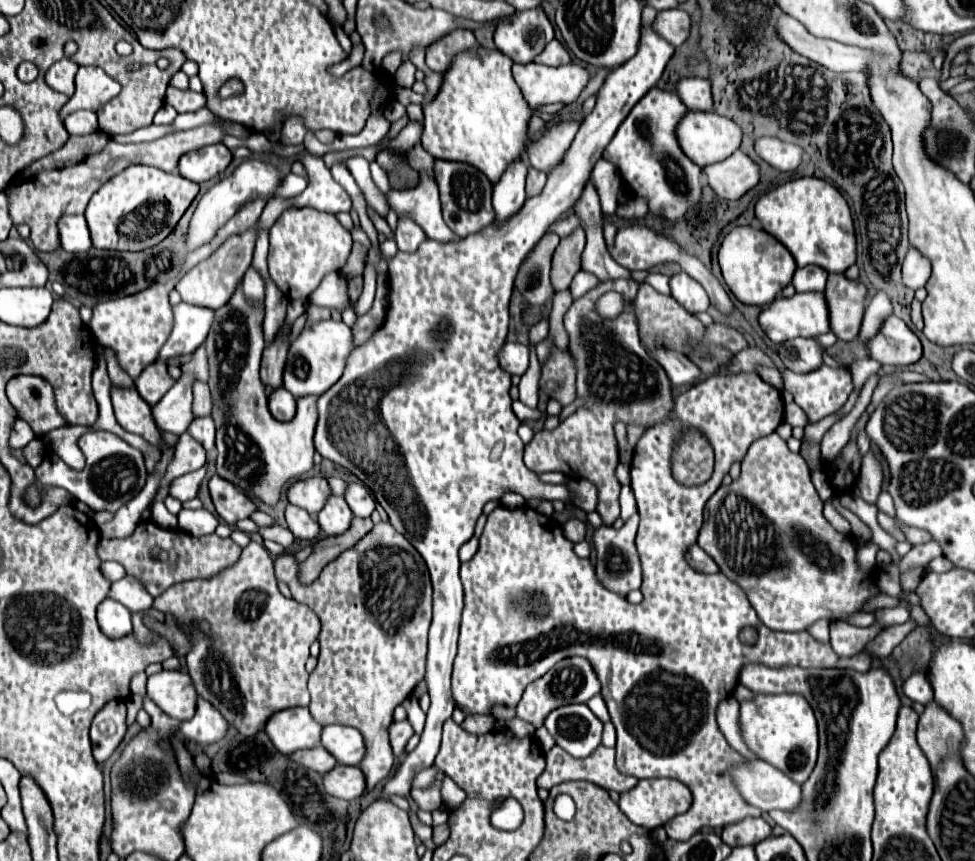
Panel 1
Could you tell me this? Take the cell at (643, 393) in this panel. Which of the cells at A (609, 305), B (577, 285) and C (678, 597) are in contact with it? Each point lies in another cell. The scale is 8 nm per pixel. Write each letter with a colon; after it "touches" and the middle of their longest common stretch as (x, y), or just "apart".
A: touches (604, 293)
B: touches (587, 290)
C: touches (667, 418)

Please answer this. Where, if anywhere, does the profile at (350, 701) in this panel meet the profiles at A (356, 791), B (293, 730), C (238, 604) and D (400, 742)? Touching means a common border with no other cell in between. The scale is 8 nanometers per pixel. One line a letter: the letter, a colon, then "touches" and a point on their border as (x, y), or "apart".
A: touches (363, 777)
B: touches (313, 718)
C: touches (313, 613)
D: touches (389, 741)

